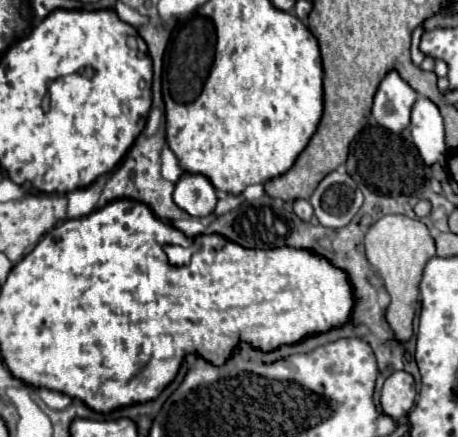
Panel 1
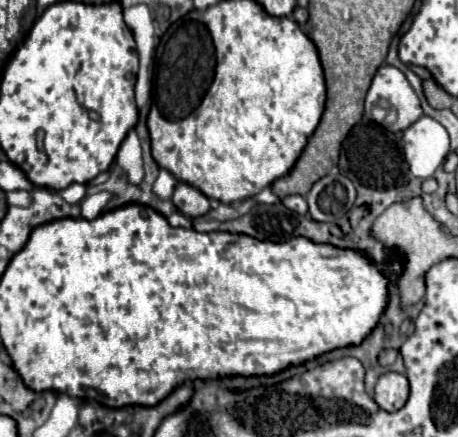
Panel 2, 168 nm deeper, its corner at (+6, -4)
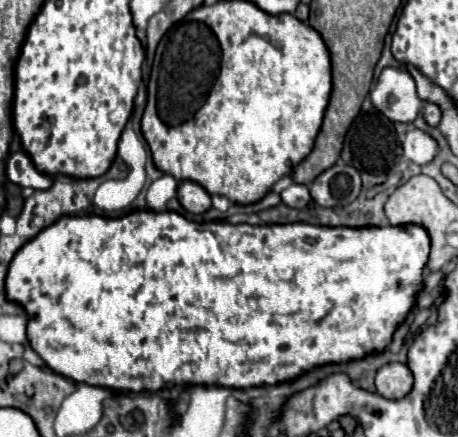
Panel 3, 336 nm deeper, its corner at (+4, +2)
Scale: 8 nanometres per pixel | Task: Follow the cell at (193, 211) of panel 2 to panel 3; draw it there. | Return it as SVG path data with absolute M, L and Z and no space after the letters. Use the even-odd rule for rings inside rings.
M184 180L178 186L178 200L192 214L204 214L212 206L210 204L210 194L202 186L198 186L190 180Z

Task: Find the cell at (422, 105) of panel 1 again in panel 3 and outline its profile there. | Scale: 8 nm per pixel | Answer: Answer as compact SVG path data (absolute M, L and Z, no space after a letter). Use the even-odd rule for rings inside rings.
M414 126L406 132L402 148L404 156L410 158L414 164L420 164L420 166L430 164L440 152L438 142L428 132L414 128Z

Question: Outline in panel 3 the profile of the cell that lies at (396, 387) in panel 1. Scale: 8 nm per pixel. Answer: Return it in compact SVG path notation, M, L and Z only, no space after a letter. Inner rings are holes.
M386 364L376 374L376 390L384 398L404 398L412 390L412 372L406 364Z

